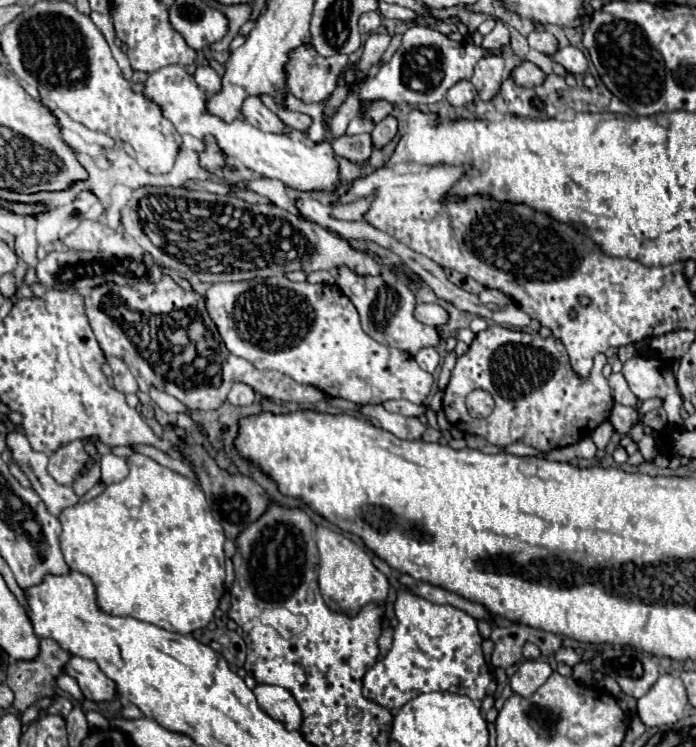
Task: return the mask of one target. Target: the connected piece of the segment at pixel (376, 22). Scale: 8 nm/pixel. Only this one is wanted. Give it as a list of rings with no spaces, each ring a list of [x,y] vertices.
[[[378,11],[364,13],[358,21],[358,27],[360,27],[360,33],[374,33],[380,27],[380,13]]]

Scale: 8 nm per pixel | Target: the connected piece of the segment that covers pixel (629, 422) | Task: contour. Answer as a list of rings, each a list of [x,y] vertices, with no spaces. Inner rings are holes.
[[[614,405],[610,421],[614,423],[614,431],[620,435],[628,435],[630,429],[638,421],[638,411],[636,407],[624,407],[624,405]]]

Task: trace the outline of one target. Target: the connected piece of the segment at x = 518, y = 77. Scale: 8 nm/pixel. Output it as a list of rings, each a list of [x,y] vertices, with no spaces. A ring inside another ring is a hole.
[[[522,61],[514,69],[514,81],[520,87],[534,87],[534,85],[544,83],[544,79],[546,79],[546,73],[540,67],[536,67],[534,63],[530,63],[530,61]]]

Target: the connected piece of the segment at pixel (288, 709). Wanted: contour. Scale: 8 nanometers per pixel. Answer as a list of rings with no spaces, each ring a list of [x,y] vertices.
[[[258,683],[252,691],[264,713],[268,713],[276,721],[284,721],[284,725],[290,731],[300,729],[300,719],[302,719],[300,707],[298,707],[296,699],[292,699],[292,695],[284,687]]]

